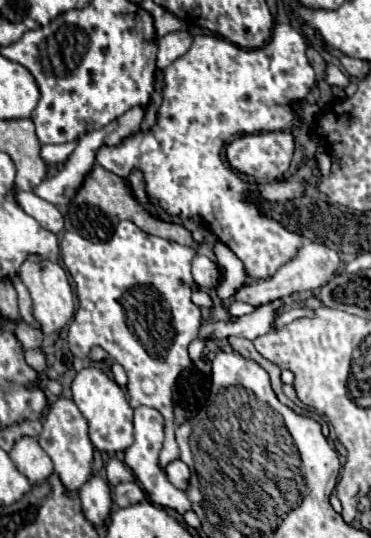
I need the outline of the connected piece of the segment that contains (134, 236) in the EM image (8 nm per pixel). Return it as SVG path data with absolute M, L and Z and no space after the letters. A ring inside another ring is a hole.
M124 220L118 224L114 238L104 244L94 244L76 232L66 232L60 242L60 256L76 284L76 296L80 304L68 334L70 352L78 358L86 358L90 348L100 346L118 364L124 366L128 374L130 406L148 406L164 416L164 444L160 452L160 464L166 466L168 462L178 458L175 438L177 426L172 422L172 390L176 390L178 374L192 364L188 356L188 344L196 338L198 326L202 322L198 306L194 306L190 300L190 294L194 290L190 262L196 256L196 250L164 240L160 236L146 234L134 222Z

